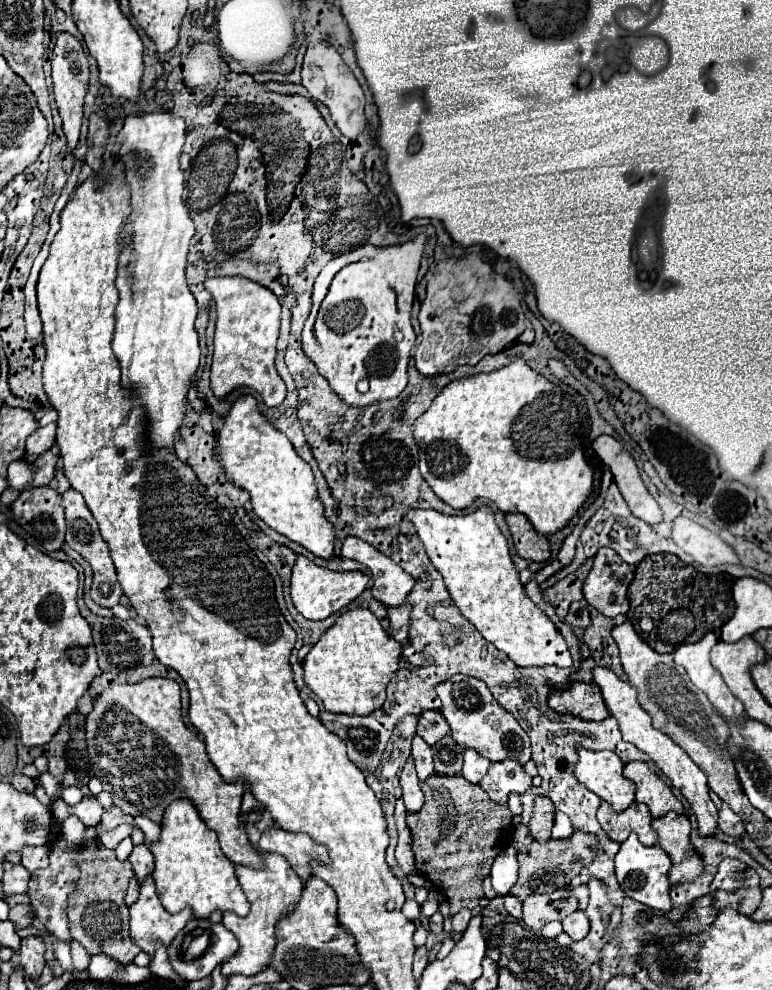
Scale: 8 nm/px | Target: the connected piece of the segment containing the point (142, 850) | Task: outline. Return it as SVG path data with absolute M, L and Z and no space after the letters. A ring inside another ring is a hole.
M135 845L131 855L129 855L129 863L133 865L133 871L137 875L137 881L141 883L147 875L153 873L153 853L147 849L147 845Z

